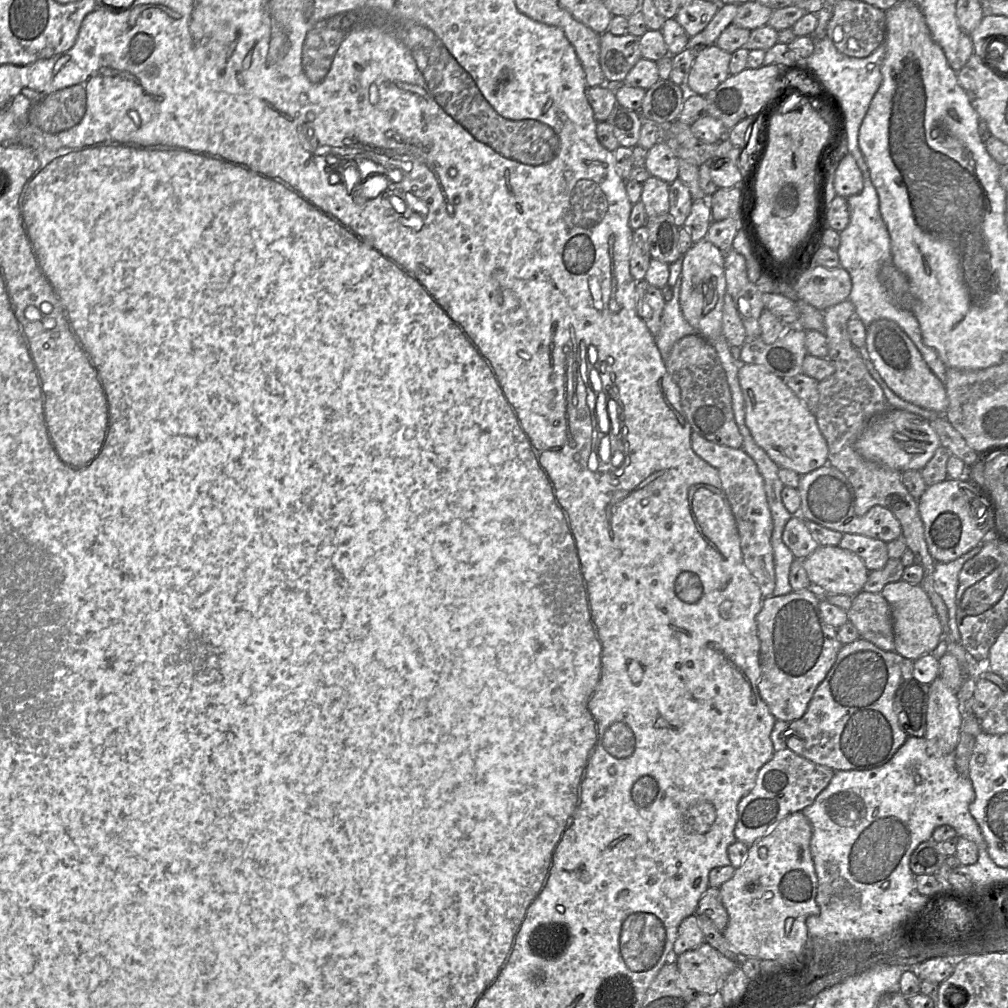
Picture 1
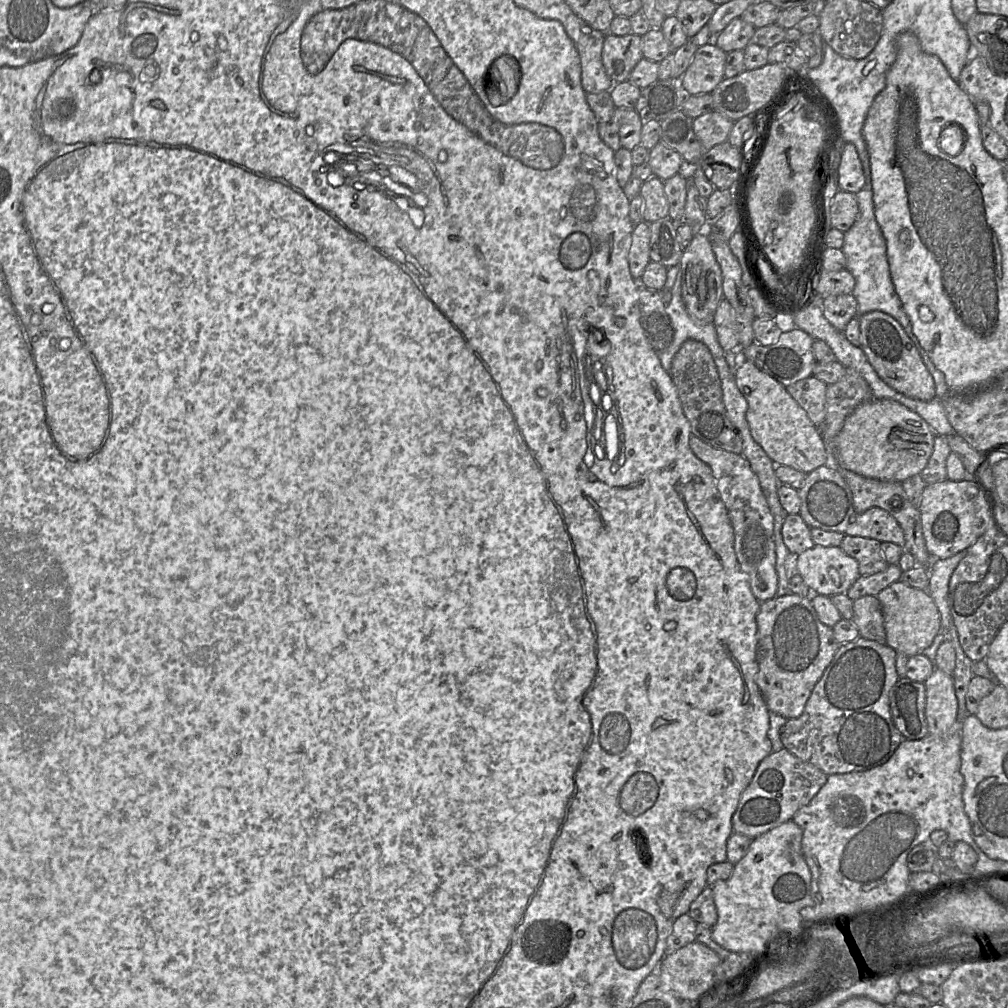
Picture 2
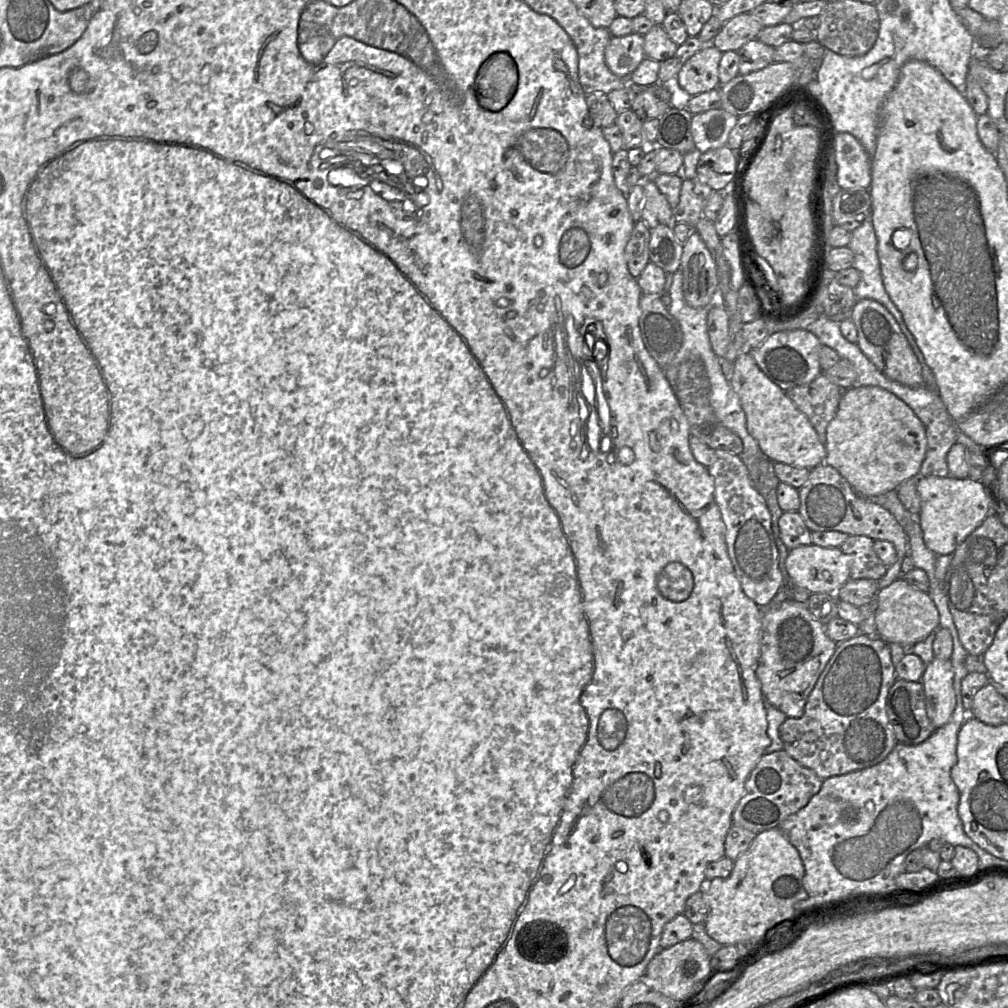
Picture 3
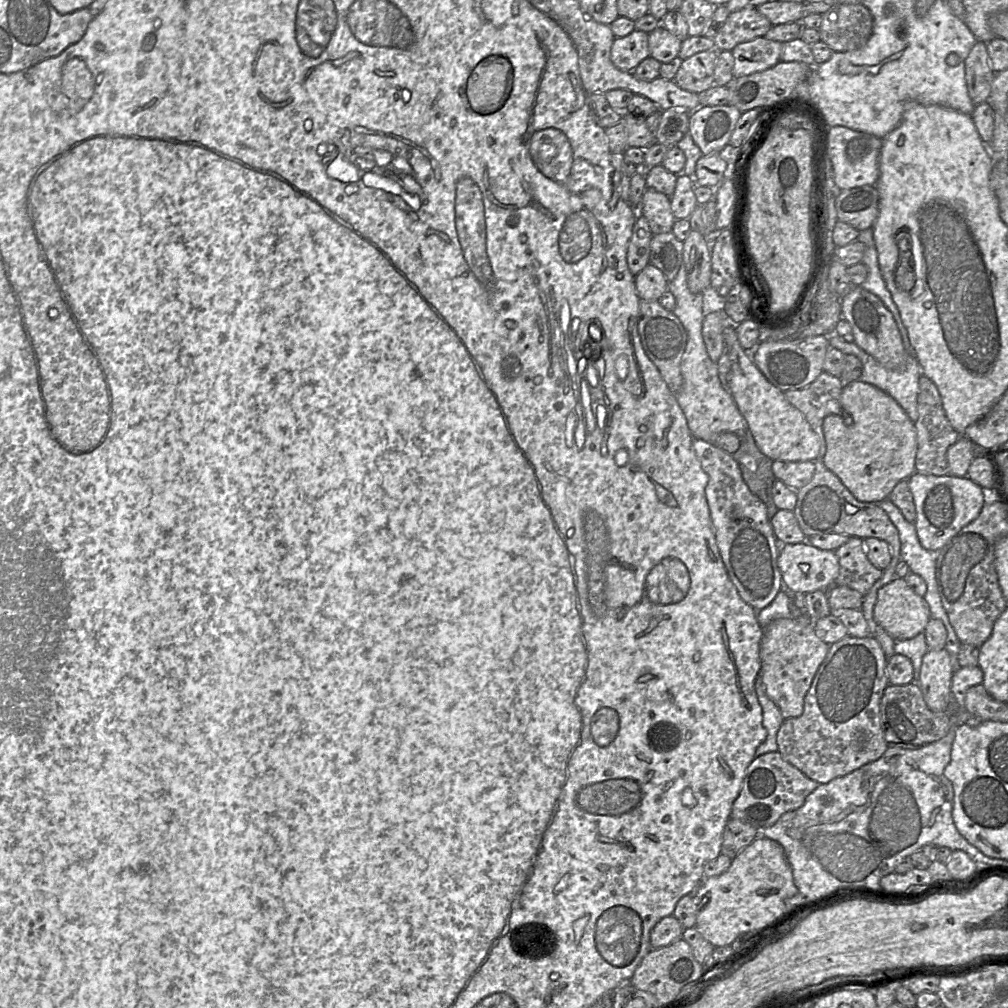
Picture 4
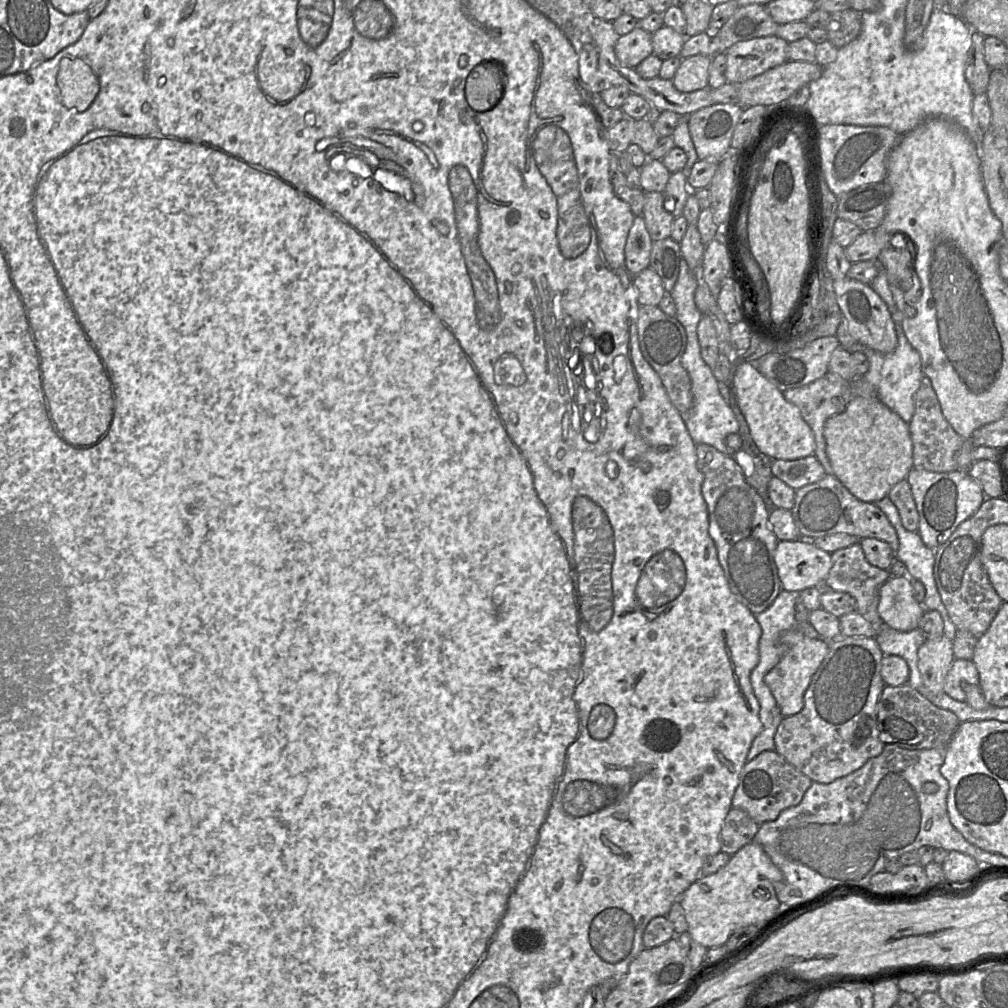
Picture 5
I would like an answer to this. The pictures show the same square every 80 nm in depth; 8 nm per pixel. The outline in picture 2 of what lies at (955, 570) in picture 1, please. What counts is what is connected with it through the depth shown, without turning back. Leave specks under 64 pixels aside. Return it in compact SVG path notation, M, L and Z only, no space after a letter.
M963 550L950 558L934 559L930 566L928 592L939 610L942 629L949 628L953 622L949 607L949 582L952 573L966 553L967 551Z

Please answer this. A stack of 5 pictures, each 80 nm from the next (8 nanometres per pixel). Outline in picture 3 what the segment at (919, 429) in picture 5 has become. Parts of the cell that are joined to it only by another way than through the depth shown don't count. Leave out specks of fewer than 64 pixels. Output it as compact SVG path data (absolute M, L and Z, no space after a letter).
M934 392L933 402L929 404L931 422L925 425L927 437L927 451L919 471L919 477L947 477L949 476L947 466L947 453L950 448L957 443L957 423L947 411L938 392Z

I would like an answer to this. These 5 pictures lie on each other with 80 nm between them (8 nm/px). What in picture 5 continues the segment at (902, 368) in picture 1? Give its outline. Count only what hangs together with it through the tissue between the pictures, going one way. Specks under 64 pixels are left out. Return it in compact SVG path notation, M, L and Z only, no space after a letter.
M845 277L833 280L833 288L838 306L849 333L857 342L882 354L894 351L897 346L897 334L891 312L882 298L868 284Z

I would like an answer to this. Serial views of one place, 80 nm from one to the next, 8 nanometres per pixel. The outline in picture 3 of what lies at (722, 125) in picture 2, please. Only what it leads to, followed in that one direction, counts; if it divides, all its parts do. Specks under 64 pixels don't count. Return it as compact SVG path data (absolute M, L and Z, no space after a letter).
M723 108L693 114L691 133L695 147L704 153L727 145L738 118Z

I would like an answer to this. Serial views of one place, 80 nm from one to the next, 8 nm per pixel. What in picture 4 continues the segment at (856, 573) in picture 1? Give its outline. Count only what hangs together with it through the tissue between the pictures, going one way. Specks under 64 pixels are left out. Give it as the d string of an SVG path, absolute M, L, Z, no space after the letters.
M809 542L782 544L778 567L783 589L809 593L829 590L839 574L839 560L832 550L822 550Z

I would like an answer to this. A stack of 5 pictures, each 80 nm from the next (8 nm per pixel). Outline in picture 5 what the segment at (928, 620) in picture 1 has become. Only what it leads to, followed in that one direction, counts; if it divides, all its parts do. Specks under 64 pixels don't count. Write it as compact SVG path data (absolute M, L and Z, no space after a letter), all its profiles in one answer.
M907 575L891 576L879 588L877 612L890 628L903 632L918 628L925 610L914 598L911 579Z

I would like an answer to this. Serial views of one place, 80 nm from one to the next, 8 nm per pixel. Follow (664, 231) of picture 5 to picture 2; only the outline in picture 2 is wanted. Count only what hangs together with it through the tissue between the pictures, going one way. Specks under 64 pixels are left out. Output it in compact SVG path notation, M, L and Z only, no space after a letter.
M652 176L643 182L639 194L643 198L643 221L653 223L669 216L663 180Z

